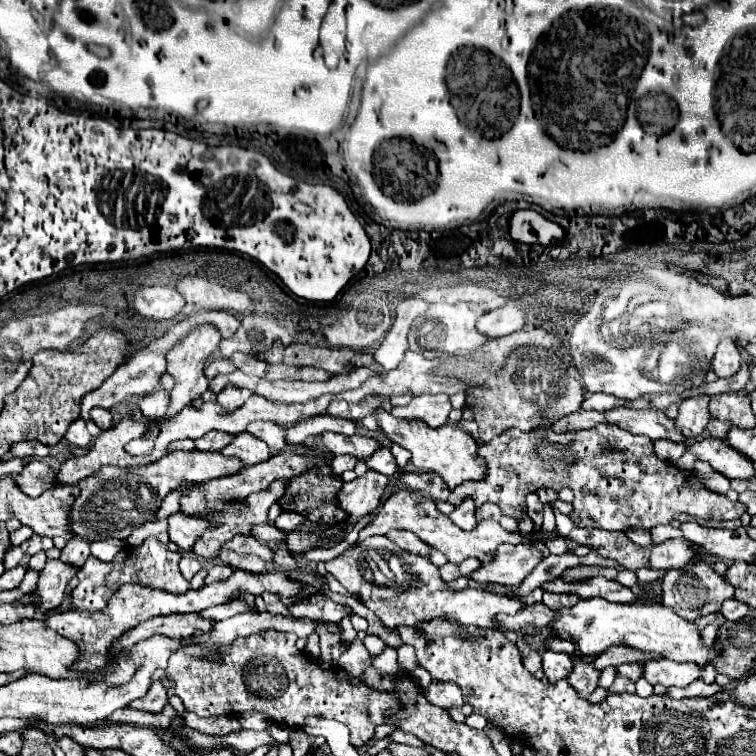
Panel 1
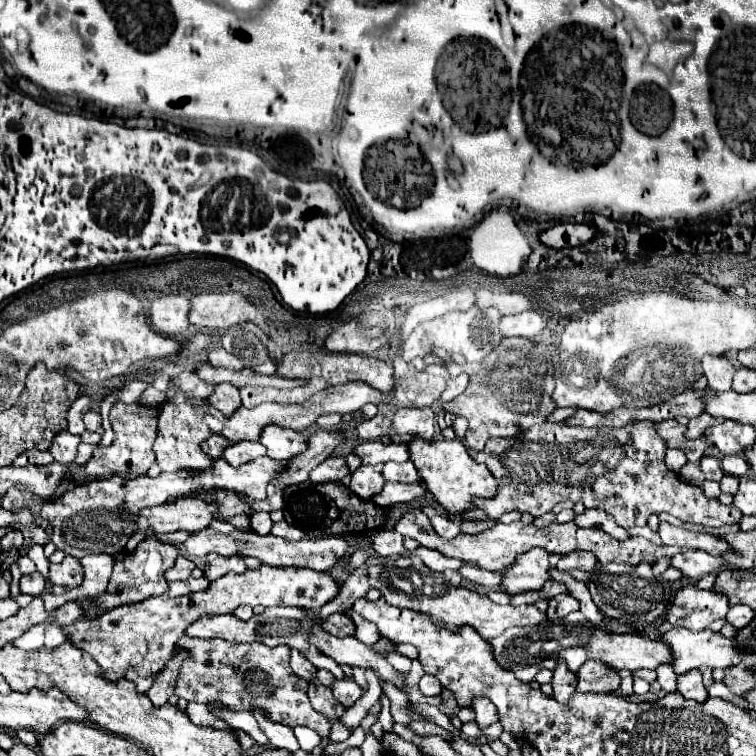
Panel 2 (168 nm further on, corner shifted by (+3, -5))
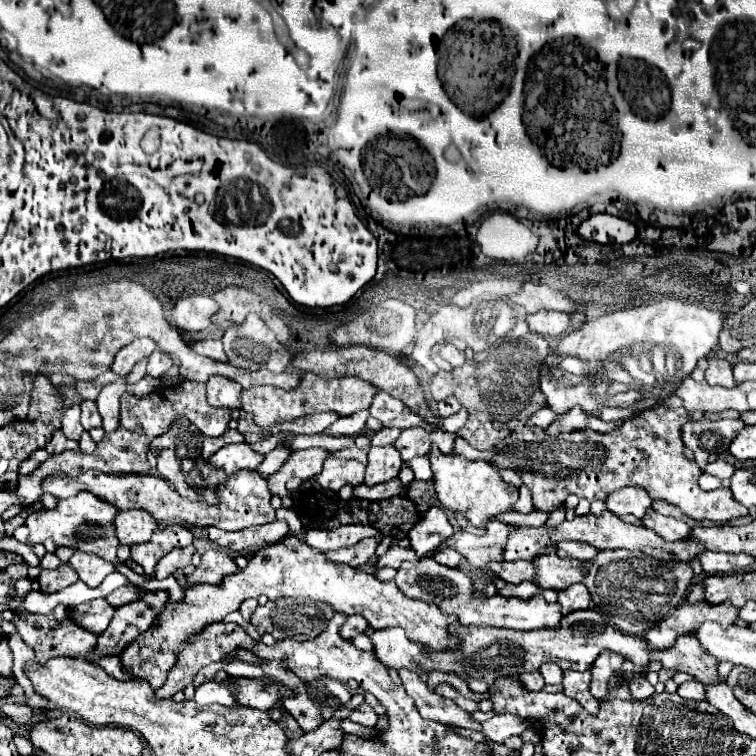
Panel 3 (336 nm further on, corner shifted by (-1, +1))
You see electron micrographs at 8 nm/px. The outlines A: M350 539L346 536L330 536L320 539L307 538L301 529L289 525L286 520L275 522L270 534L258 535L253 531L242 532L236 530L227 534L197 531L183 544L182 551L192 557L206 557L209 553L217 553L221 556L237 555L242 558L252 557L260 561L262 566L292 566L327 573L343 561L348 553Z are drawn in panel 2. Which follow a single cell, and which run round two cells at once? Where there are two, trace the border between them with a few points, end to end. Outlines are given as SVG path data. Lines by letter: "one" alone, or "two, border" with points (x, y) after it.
A: two, border (270, 534), (286, 538), (290, 541), (299, 540), (305, 536)

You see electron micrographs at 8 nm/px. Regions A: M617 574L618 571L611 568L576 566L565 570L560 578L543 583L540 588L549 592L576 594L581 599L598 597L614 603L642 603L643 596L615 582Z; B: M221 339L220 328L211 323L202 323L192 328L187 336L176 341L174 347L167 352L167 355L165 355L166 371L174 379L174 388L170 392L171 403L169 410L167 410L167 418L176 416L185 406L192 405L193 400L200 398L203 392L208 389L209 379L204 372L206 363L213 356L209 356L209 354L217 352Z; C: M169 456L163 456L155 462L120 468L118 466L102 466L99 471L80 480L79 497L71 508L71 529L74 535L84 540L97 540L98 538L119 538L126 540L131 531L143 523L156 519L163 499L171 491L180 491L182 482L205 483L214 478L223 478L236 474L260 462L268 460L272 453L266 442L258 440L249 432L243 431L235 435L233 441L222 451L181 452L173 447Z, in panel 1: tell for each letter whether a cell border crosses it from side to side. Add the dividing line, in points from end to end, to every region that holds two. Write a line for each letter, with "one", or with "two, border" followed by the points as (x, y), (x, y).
A: two, border (560, 577), (568, 582), (580, 582), (583, 579), (596, 575), (613, 580)
B: one
C: two, border (222, 451), (221, 453), (224, 456), (235, 458), (243, 467)

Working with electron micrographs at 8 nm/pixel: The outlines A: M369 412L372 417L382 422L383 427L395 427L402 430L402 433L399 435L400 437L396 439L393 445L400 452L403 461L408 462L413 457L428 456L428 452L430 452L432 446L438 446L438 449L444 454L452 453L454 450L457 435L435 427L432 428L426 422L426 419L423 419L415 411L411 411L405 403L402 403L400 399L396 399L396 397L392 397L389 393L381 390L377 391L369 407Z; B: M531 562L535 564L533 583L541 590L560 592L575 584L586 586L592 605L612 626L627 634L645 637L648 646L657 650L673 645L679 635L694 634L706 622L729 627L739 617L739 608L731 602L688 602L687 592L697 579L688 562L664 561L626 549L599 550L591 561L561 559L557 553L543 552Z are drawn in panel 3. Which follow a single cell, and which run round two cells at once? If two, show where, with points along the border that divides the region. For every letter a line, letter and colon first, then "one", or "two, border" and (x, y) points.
A: two, border (432, 428), (419, 425), (402, 430)
B: two, border (686, 600), (676, 606), (645, 636)

